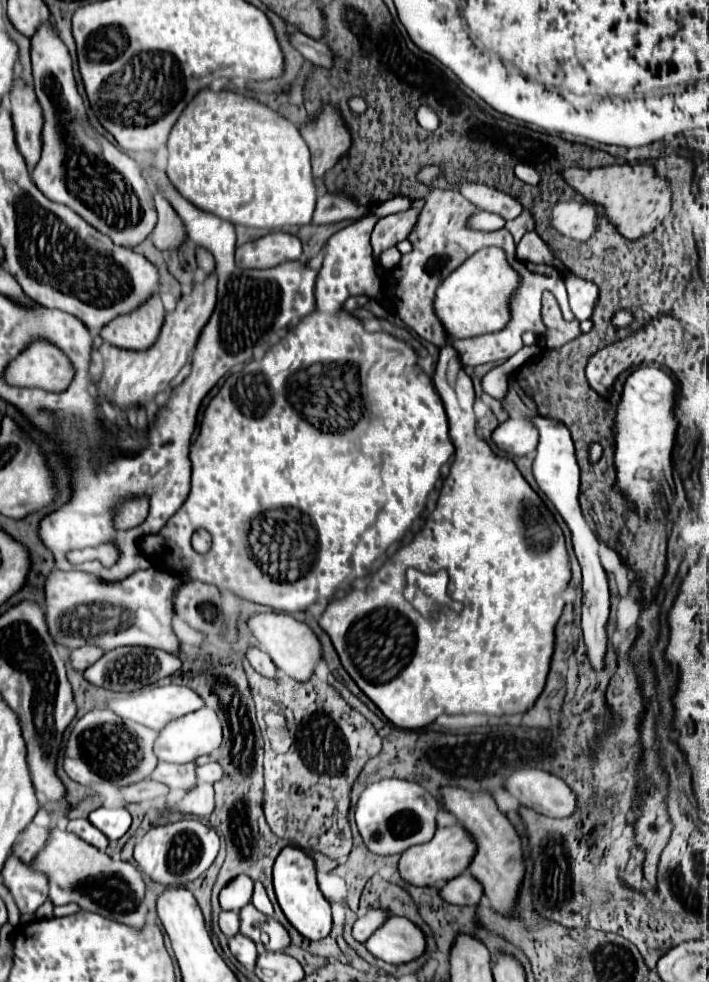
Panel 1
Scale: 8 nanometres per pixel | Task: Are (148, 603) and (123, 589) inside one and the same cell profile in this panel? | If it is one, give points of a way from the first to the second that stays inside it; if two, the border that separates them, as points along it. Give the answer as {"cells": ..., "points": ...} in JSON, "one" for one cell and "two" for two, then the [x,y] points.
{"cells":"one","points":[[134,599]]}

